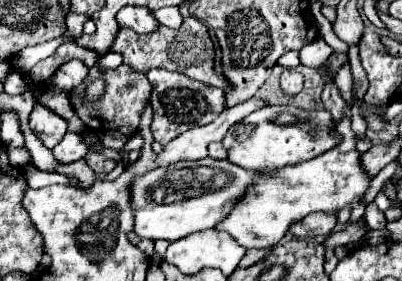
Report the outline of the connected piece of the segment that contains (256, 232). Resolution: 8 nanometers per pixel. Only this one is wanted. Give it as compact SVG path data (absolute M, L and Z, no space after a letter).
M344 112L341 119L341 126L337 126L337 130L345 136L345 140L327 150L327 152L309 160L309 162L301 162L295 166L287 166L281 168L279 172L275 172L269 178L255 178L253 186L249 186L247 196L243 198L243 202L239 206L235 206L229 214L229 218L225 218L225 222L221 222L221 226L217 226L219 230L227 230L241 246L245 248L273 248L289 230L289 226L301 218L305 218L311 212L327 212L327 214L335 214L339 210L343 210L345 206L351 206L351 214L353 214L353 222L361 222L367 210L367 202L365 202L365 192L369 190L371 184L371 176L367 174L367 170L361 164L361 156L355 150L355 136L351 130L351 113Z

